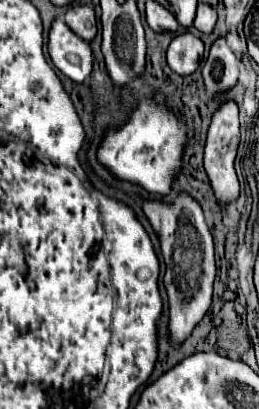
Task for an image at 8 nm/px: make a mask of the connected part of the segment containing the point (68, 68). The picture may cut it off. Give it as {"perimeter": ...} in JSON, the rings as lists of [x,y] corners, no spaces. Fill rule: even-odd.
{"perimeter":[[[55,20],[49,32],[49,56],[55,68],[59,68],[73,82],[83,82],[93,70],[93,52],[89,44],[77,40],[73,32],[69,32],[63,20]]]}

